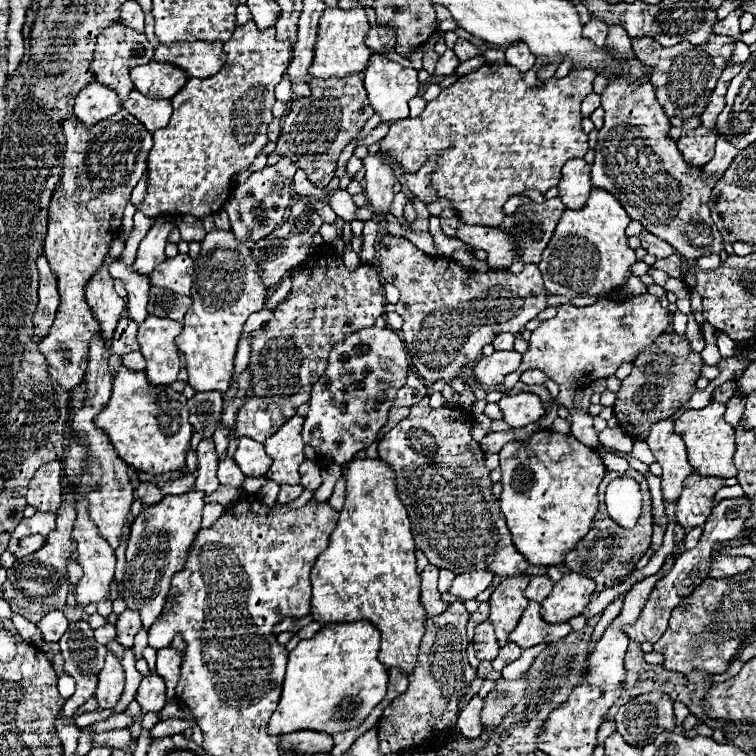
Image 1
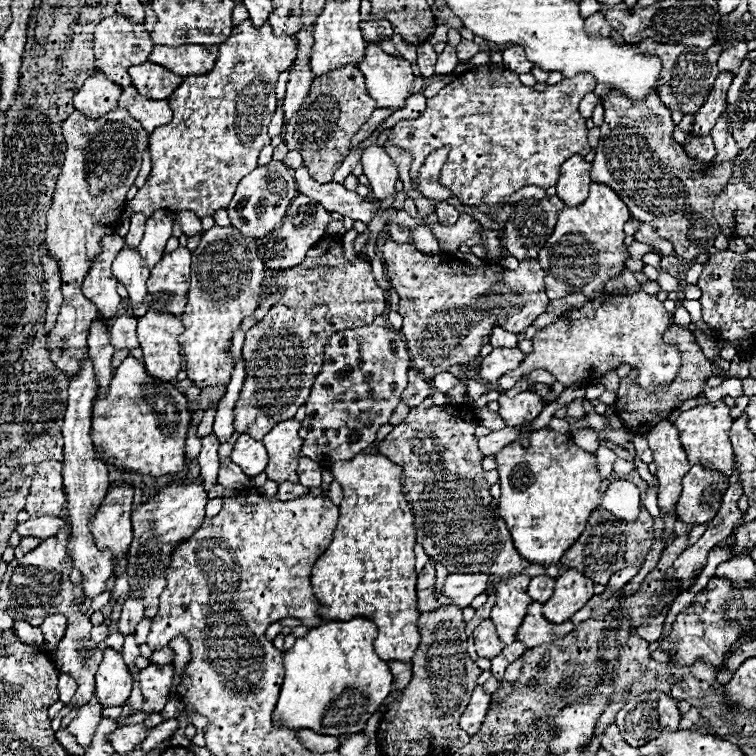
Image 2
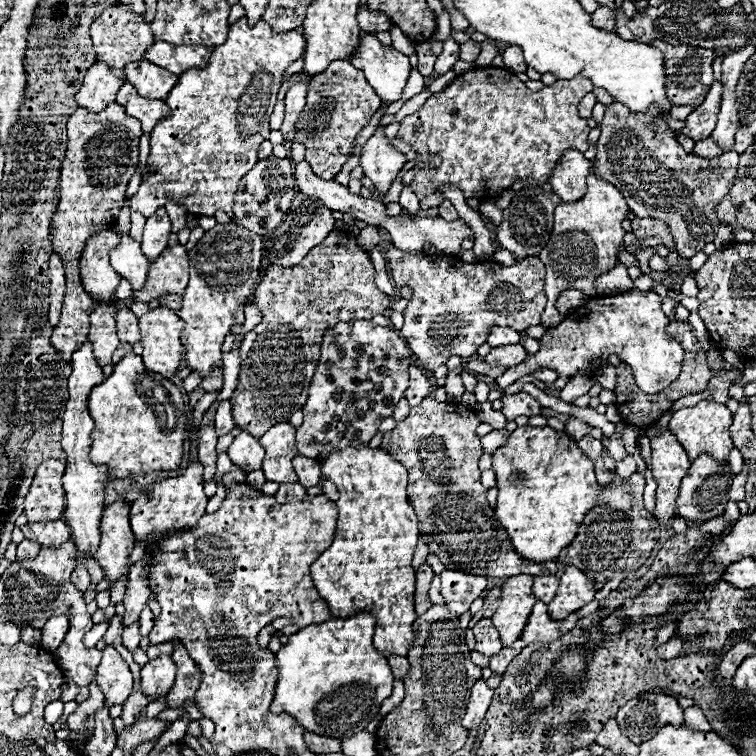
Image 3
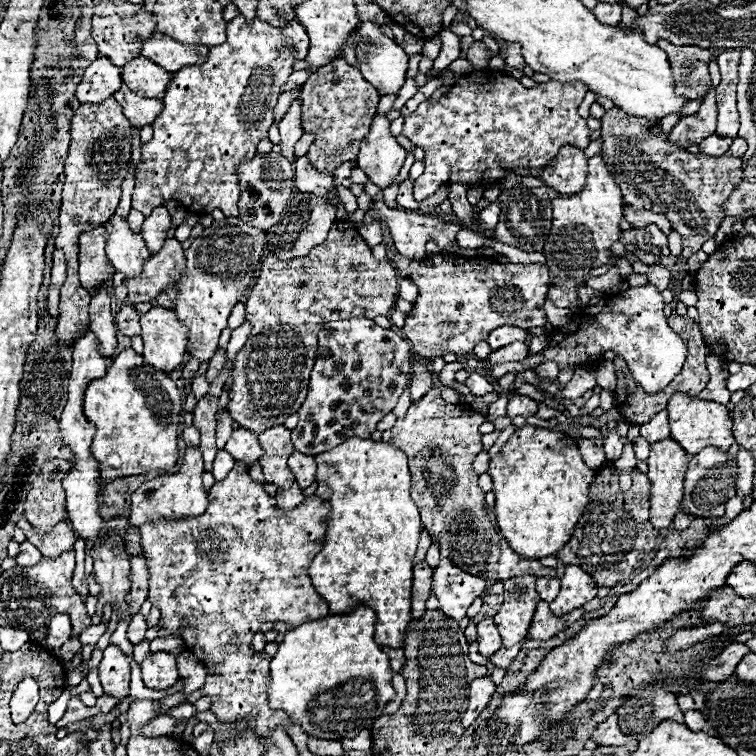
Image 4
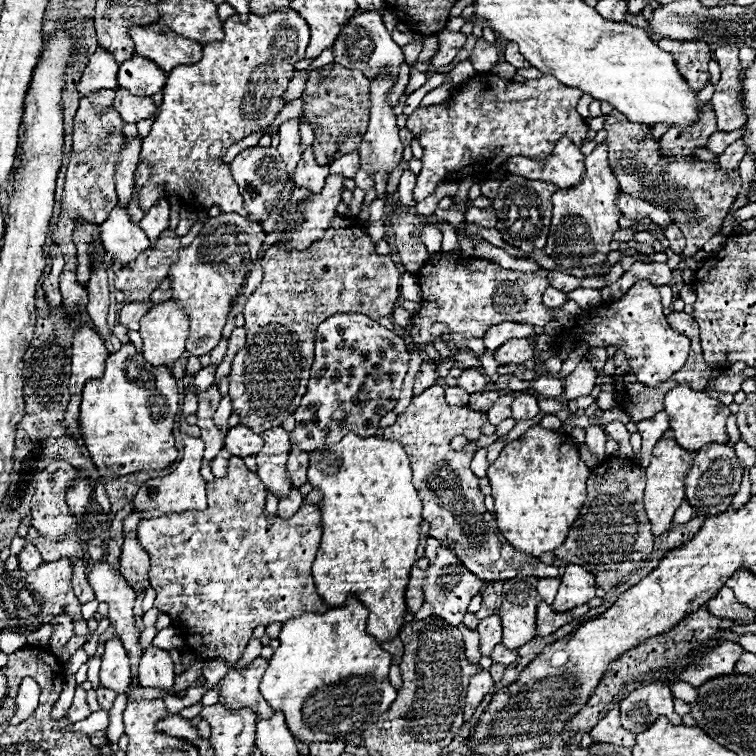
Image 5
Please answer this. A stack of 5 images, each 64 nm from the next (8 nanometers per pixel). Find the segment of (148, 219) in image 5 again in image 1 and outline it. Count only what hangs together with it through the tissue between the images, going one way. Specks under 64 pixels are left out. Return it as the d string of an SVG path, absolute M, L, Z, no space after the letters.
M164 216L154 218L152 228L144 236L144 240L140 242L140 248L136 254L134 268L140 270L140 274L150 274L160 262L164 262L164 258L166 258L164 246L168 244L168 234L170 234L172 226L174 224Z

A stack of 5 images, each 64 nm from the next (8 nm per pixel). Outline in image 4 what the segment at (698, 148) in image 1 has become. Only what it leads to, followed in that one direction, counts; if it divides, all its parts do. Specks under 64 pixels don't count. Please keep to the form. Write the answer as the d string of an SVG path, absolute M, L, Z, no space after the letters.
M712 134L710 138L706 138L704 142L700 142L700 150L704 152L704 154L708 154L708 156L722 156L722 154L726 154L726 150L728 150L728 146L732 144L732 138L722 138L722 136L718 136L718 134Z

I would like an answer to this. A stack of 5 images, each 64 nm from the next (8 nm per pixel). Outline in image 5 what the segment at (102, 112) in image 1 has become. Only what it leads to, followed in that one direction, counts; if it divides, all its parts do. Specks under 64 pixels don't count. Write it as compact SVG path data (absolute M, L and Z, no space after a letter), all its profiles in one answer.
M98 46L96 52L90 56L90 62L84 68L82 80L78 82L80 96L92 94L92 92L102 90L102 88L116 90L118 88L116 70L118 70L118 62L114 60L114 54L104 50L102 46Z

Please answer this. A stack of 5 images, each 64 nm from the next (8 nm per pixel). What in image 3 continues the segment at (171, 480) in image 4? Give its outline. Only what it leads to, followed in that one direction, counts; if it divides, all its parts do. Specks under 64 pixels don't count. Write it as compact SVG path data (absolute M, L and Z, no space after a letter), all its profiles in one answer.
M198 458L194 462L190 460L184 474L158 480L154 484L144 486L138 492L138 496L134 498L132 508L130 508L130 526L138 540L146 540L150 536L160 536L160 534L166 534L168 530L180 530L184 526L194 526L206 514L208 496L204 494L202 470L204 470L204 466L200 464Z

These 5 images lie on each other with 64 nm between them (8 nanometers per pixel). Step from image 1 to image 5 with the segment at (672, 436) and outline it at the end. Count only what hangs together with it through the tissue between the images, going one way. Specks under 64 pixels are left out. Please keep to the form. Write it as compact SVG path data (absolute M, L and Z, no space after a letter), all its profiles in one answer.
M660 438L652 450L650 464L646 468L646 488L644 488L644 510L652 522L652 534L660 536L670 530L676 508L684 502L684 478L692 468L692 452L680 448L674 440Z

